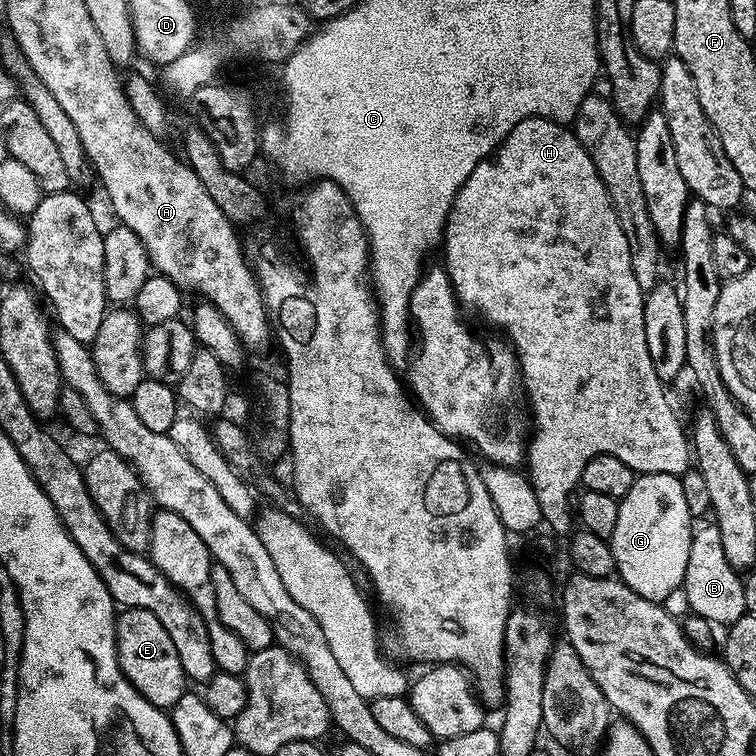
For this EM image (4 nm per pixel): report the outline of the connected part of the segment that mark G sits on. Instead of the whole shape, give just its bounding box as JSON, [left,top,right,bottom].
[610,472,694,601]

